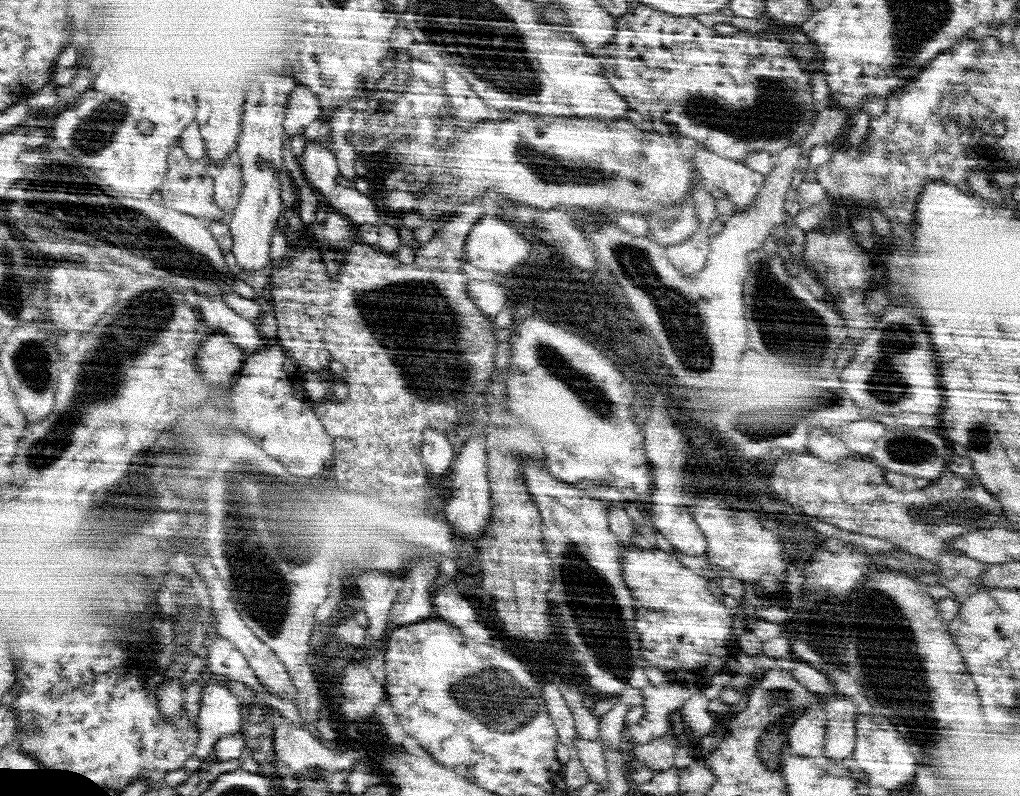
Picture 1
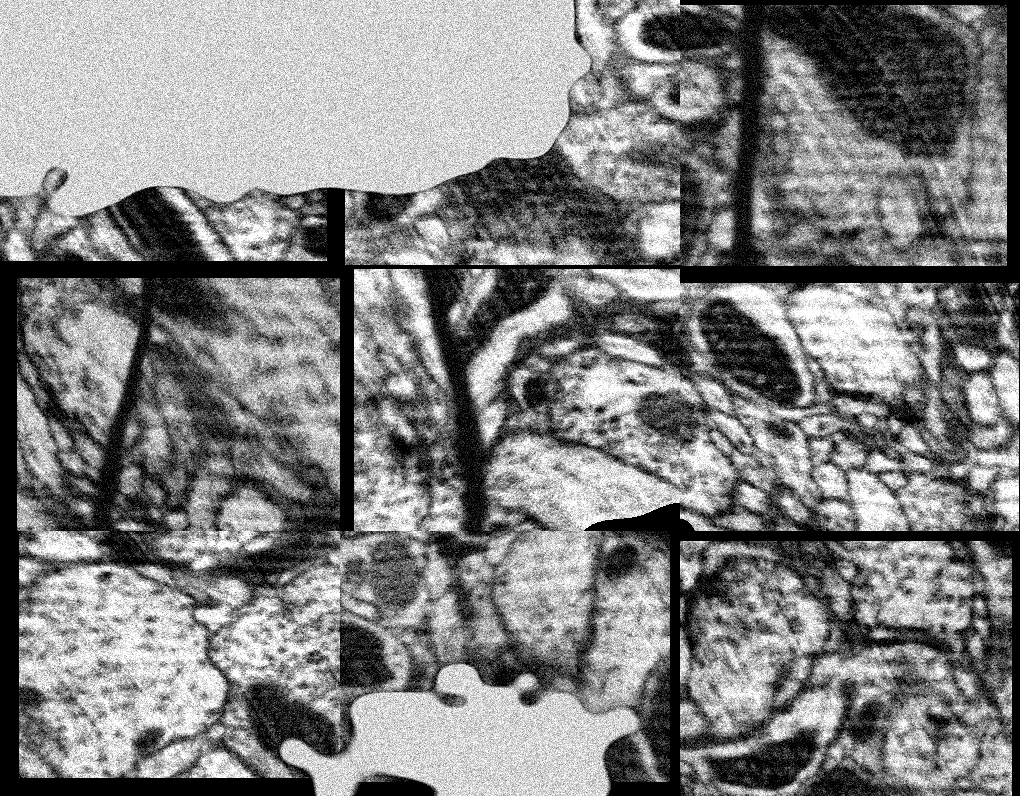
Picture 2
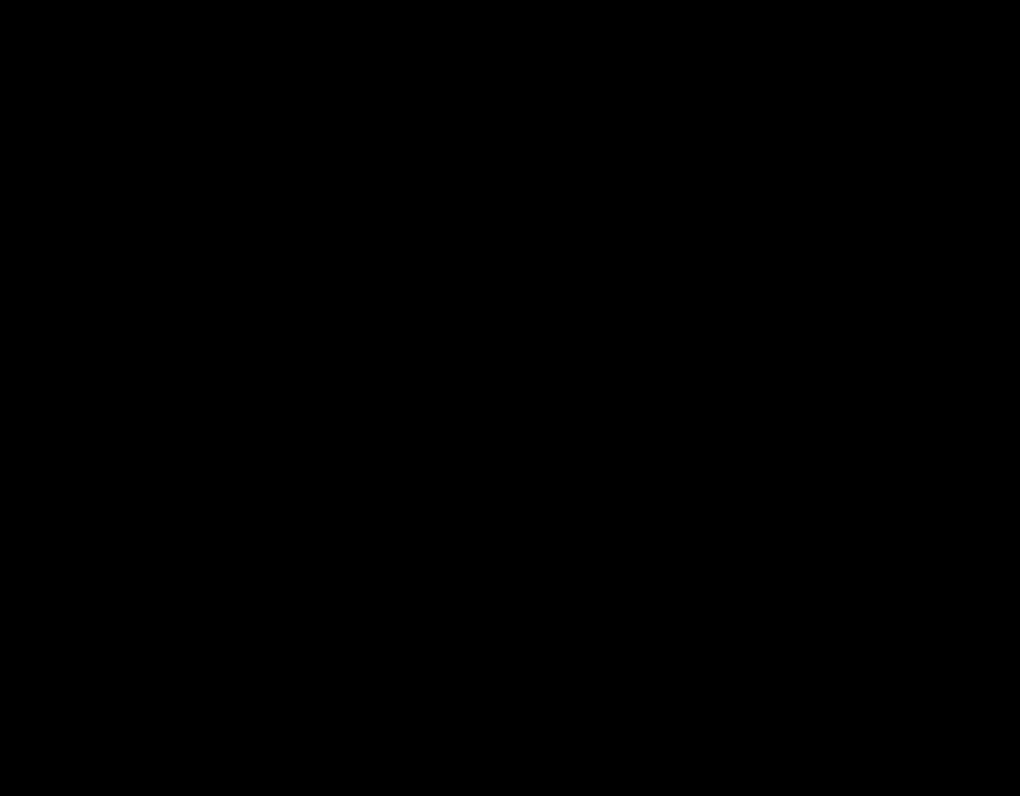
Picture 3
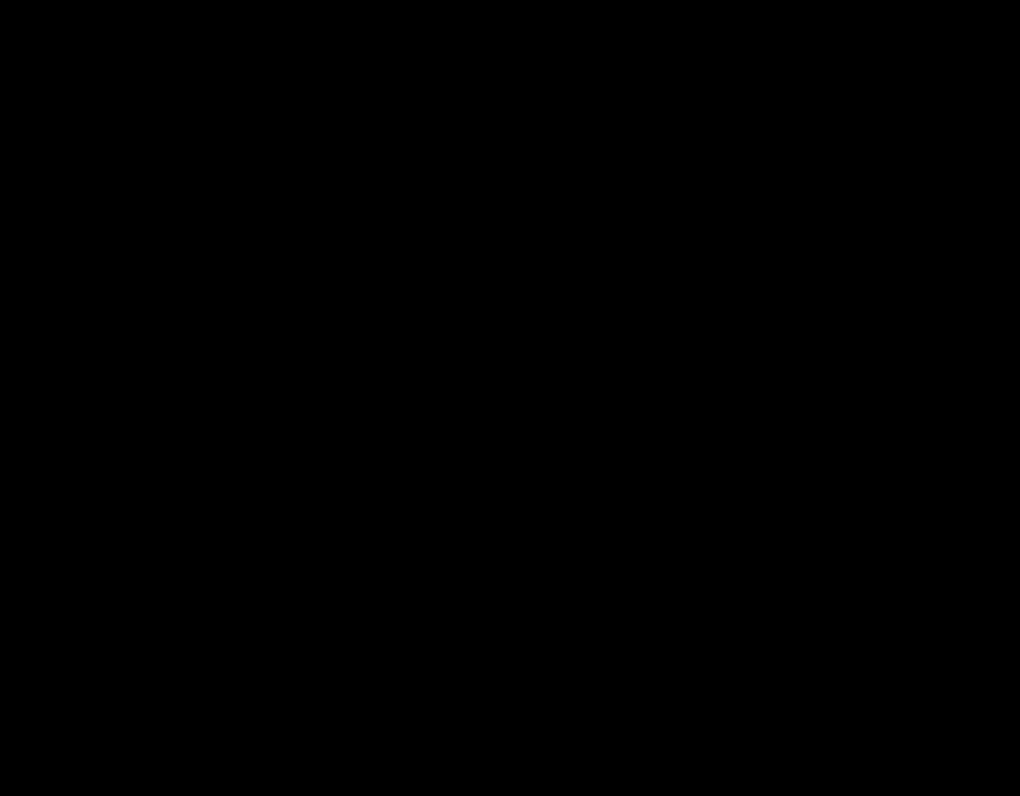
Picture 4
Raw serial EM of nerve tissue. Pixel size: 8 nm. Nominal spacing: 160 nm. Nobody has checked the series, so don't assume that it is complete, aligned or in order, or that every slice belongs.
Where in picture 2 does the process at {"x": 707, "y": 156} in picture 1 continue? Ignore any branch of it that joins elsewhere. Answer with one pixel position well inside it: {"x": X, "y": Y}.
{"x": 145, "y": 204}

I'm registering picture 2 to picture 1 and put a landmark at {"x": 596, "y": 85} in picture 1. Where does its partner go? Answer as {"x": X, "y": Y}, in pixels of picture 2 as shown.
{"x": 333, "y": 325}

